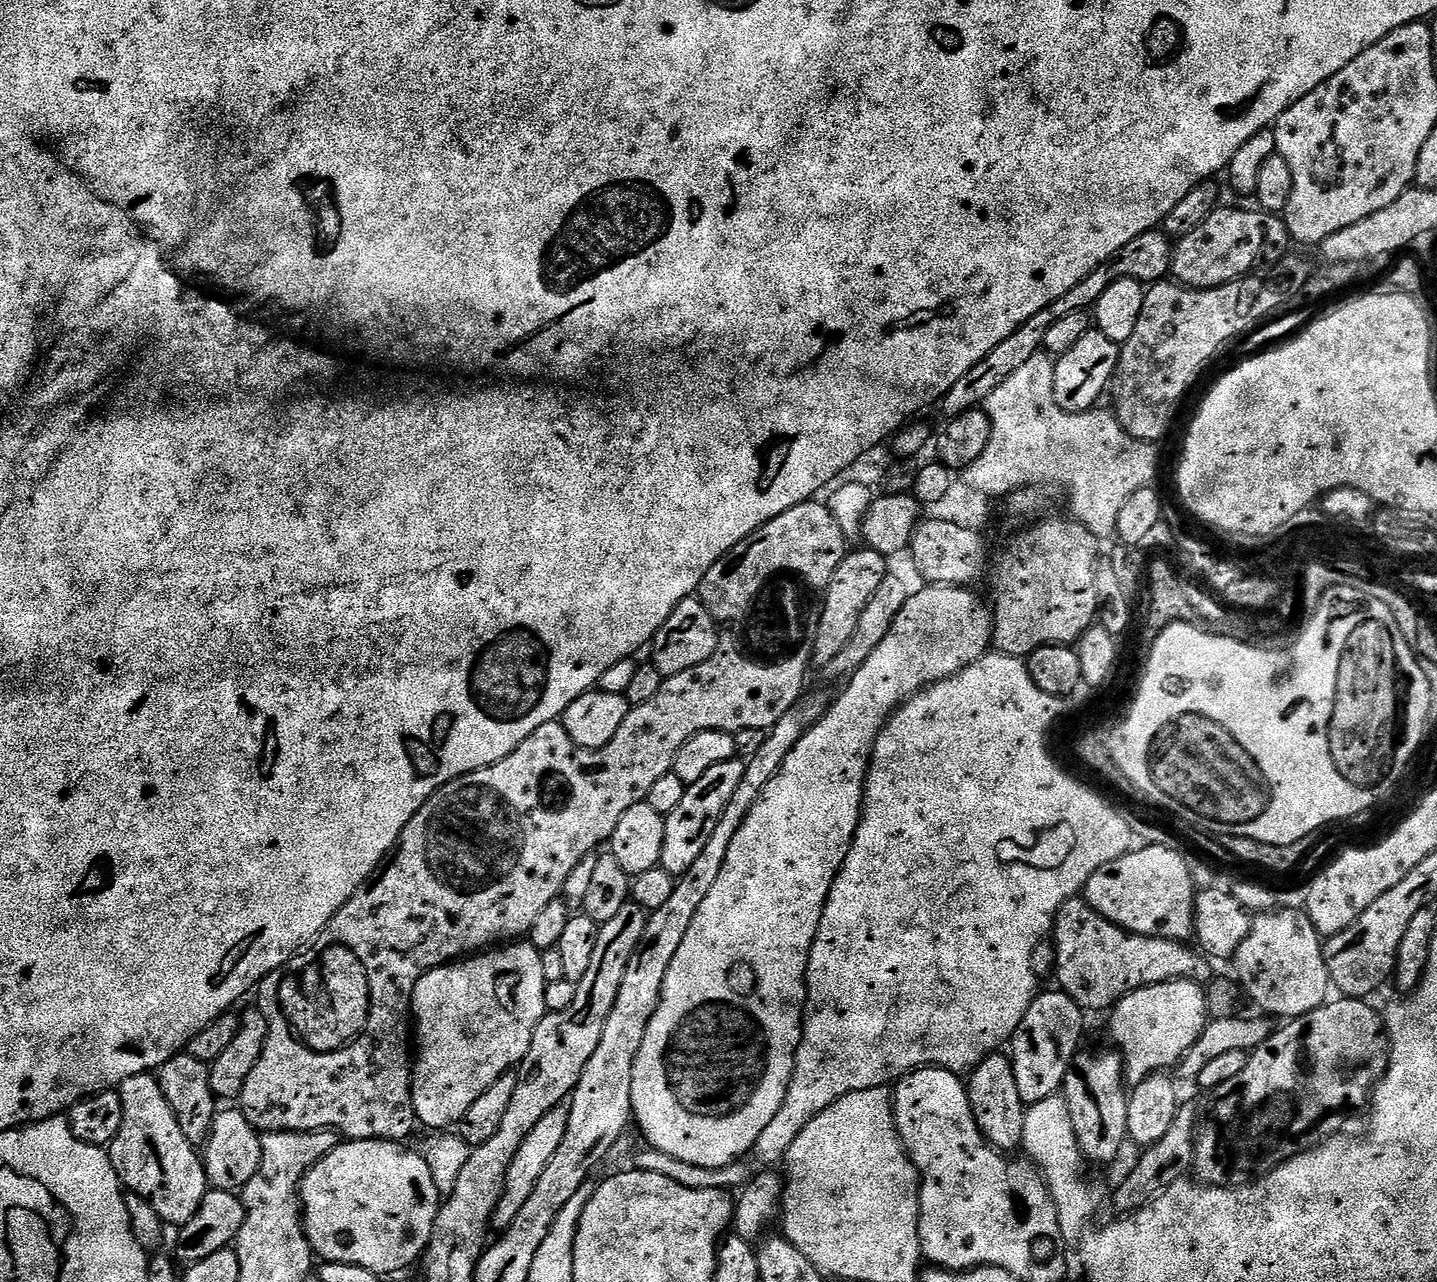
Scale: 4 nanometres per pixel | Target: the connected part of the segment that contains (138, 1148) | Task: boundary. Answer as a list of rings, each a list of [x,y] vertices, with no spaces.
[[[145,1074],[126,1078],[118,1091],[122,1098],[122,1130],[118,1130],[118,1134],[112,1140],[110,1155],[121,1185],[128,1192],[138,1194],[143,1200],[150,1202],[150,1206],[158,1210],[165,1225],[182,1226],[190,1222],[202,1198],[210,1190],[201,1153],[188,1141],[186,1134],[182,1134],[182,1126],[178,1126],[178,1118],[174,1110],[170,1110],[170,1102],[166,1102],[166,1094],[162,1094],[162,1086],[155,1075]]]

